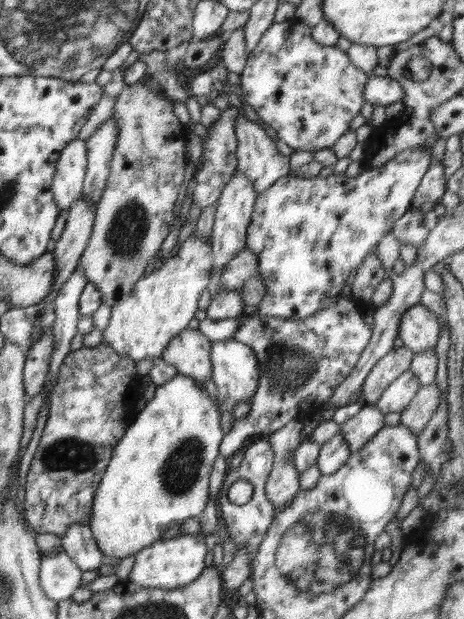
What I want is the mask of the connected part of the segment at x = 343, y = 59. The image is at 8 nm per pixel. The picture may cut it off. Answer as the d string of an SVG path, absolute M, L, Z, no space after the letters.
M297 17L273 22L252 49L240 73L241 83L237 90L247 109L256 120L268 123L275 130L278 144L287 151L314 152L331 148L339 137L347 134L349 123L360 113L364 102L363 90L372 75L353 65L349 56L336 45L319 45L311 37L311 32L312 27L301 23Z

